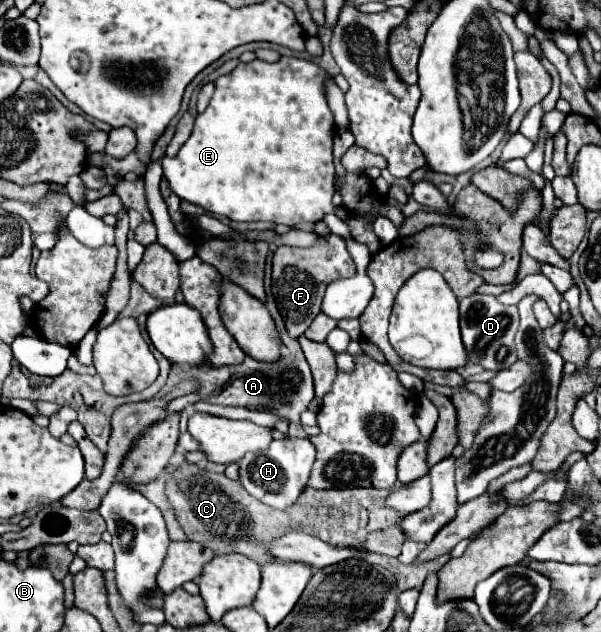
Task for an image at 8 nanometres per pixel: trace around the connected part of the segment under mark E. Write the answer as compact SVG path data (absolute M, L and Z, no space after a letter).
M281 57L277 63L265 63L265 61L251 61L251 63L239 63L229 75L223 75L215 81L215 93L209 103L209 107L197 117L195 129L191 133L191 139L181 147L175 159L163 159L163 175L169 185L169 189L189 203L195 203L203 207L209 213L229 217L231 221L271 221L271 223L283 223L283 225L297 225L297 223L317 223L327 213L337 213L341 219L347 219L347 211L343 207L335 209L331 199L335 193L333 179L335 179L335 165L333 165L333 113L329 111L327 99L325 99L325 77L327 73L317 67L311 61L295 59L295 57Z

